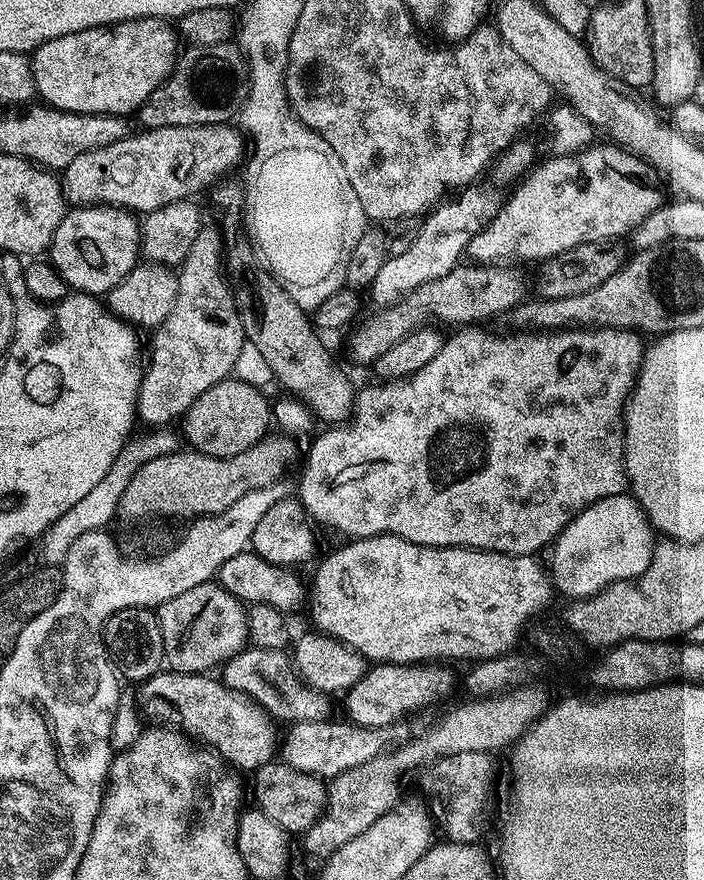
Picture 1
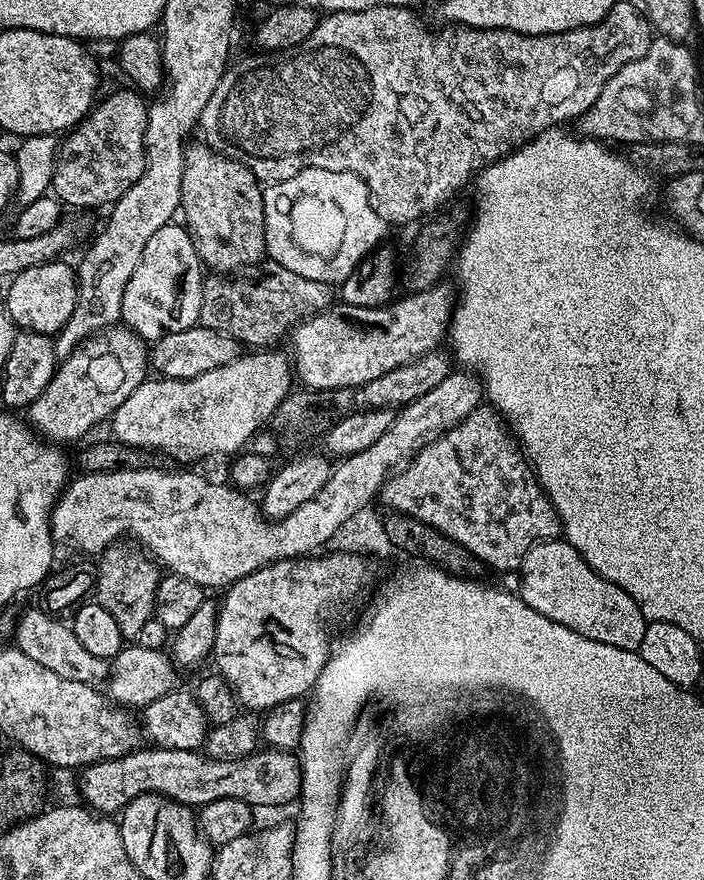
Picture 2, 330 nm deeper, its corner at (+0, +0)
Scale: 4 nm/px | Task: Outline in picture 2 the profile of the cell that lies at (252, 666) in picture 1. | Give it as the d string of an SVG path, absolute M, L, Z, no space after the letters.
M36 608L26 611L20 618L17 617L12 634L12 638L15 638L13 640L15 647L29 655L34 662L41 663L46 670L53 671L60 678L96 686L105 683L108 679L109 661L88 653L69 623L65 621L63 623L60 621L63 619L47 613L42 608Z

